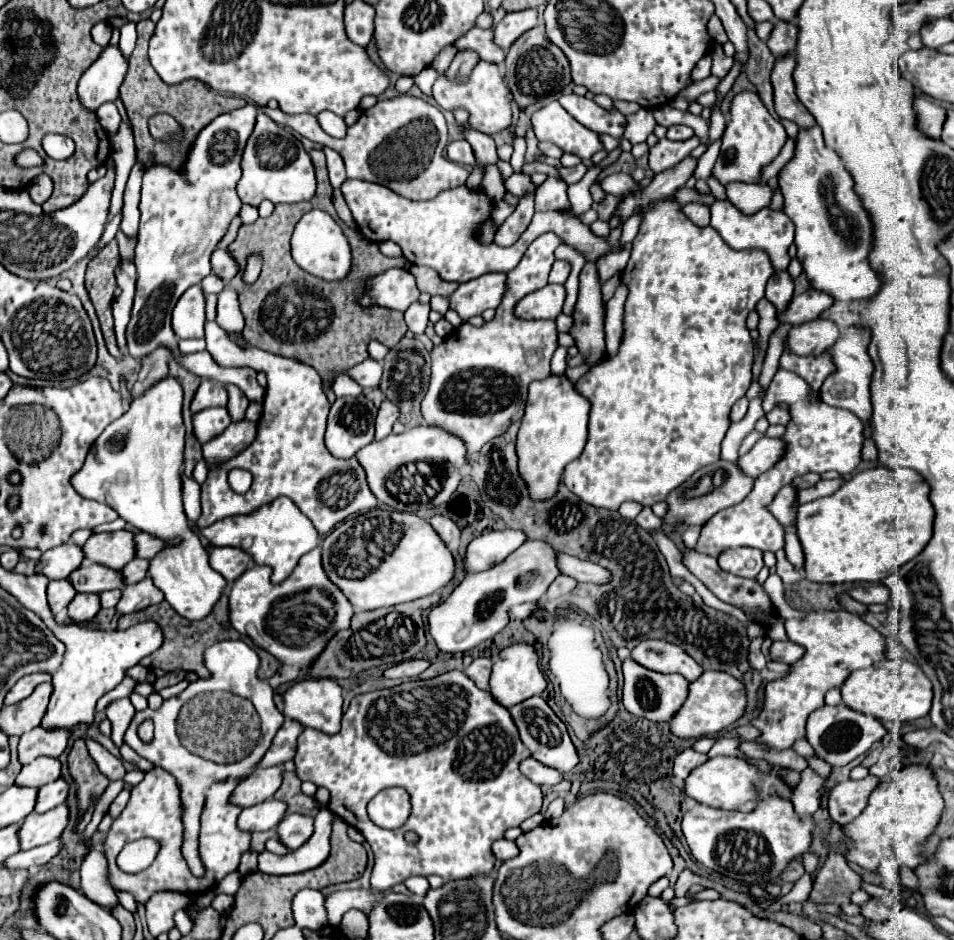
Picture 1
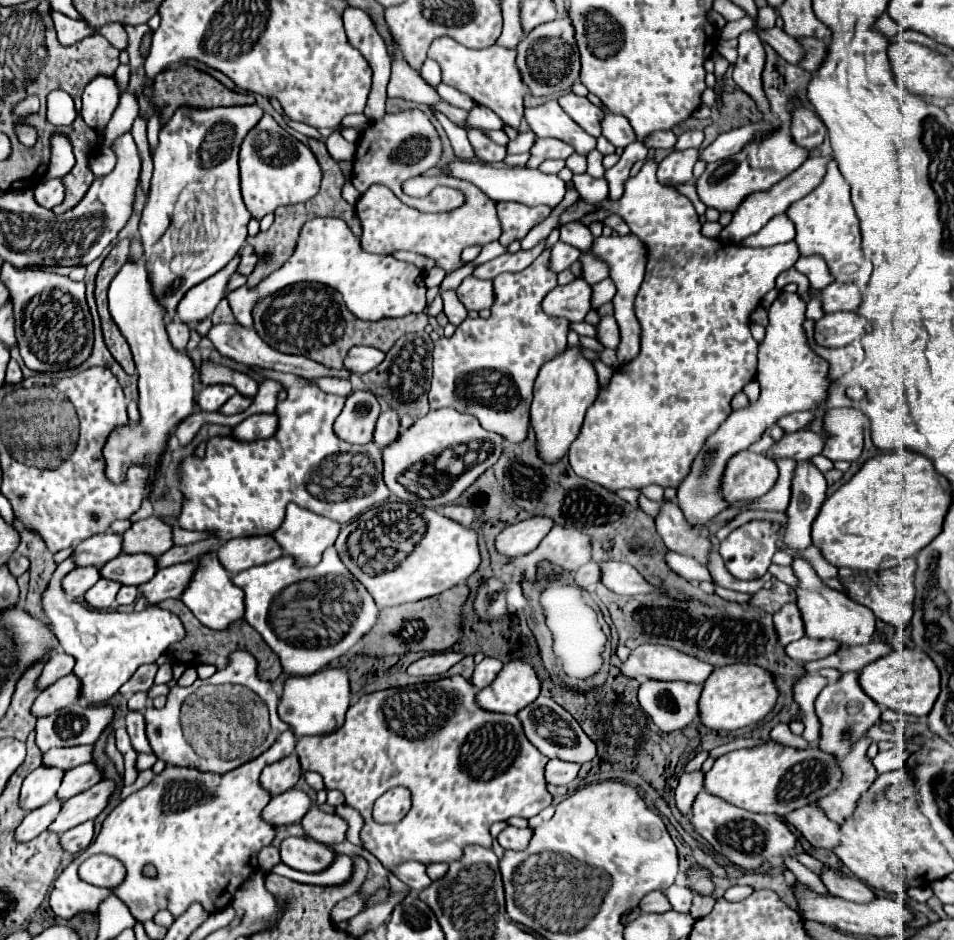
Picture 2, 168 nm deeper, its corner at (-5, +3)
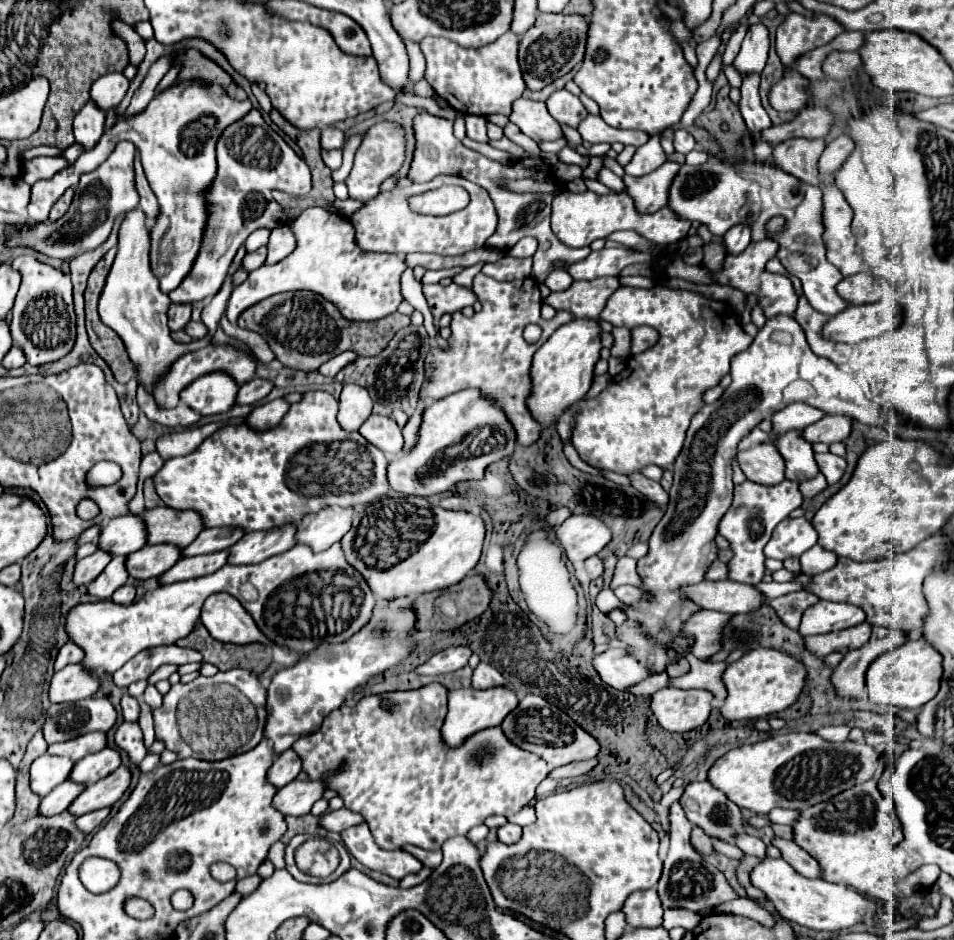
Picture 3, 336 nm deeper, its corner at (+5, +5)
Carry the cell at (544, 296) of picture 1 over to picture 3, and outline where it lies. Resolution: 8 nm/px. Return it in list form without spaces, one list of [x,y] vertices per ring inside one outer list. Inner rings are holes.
[[[616,277],[574,281],[568,289],[544,297],[542,303],[554,307],[556,311],[568,311],[574,319],[598,319],[606,299],[616,287],[620,287]]]

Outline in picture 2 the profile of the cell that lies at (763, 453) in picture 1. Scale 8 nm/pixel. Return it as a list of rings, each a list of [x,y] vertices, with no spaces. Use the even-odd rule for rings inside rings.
[[[798,431],[792,435],[784,435],[776,447],[772,447],[768,451],[768,455],[772,459],[780,459],[780,457],[790,457],[794,461],[806,461],[818,453],[822,453],[824,449],[824,435],[814,433],[814,431]]]

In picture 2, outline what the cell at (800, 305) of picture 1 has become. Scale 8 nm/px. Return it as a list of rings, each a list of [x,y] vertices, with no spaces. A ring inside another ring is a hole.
[[[832,283],[820,295],[826,313],[854,311],[858,309],[858,303],[862,303],[862,293],[854,283]]]

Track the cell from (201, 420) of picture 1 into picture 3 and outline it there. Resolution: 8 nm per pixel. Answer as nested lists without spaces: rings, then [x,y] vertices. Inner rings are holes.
[[[252,379],[248,383],[244,383],[238,393],[236,393],[236,405],[254,405],[260,399],[264,399],[270,391],[272,391],[272,383],[266,379]]]

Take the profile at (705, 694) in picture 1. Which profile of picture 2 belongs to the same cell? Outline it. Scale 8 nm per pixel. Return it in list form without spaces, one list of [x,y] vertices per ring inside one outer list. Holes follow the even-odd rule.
[[[728,665],[718,667],[704,683],[704,691],[700,697],[700,721],[710,729],[726,729],[734,731],[764,719],[774,707],[780,691],[774,683],[770,671],[758,665]]]

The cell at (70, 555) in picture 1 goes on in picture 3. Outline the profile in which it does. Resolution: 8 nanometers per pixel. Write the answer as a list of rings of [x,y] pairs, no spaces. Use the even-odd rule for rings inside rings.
[[[122,515],[110,519],[98,537],[98,549],[116,555],[130,555],[146,545],[144,521],[136,515]]]

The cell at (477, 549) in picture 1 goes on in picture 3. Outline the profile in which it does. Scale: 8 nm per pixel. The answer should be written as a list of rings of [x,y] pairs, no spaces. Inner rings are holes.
[[[560,507],[560,509],[556,509],[556,511],[552,511],[552,513],[548,513],[548,515],[544,517],[544,525],[552,529],[552,527],[560,525],[566,517],[570,517],[570,511],[568,511],[566,507]]]

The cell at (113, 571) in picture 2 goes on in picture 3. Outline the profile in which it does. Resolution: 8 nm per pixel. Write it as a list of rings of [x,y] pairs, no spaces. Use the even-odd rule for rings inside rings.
[[[144,545],[126,557],[128,575],[134,579],[150,579],[168,571],[180,559],[180,549],[172,545]]]

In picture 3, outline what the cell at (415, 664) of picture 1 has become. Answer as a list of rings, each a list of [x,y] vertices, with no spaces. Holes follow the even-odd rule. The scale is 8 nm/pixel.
[[[448,647],[444,651],[438,651],[432,655],[426,663],[418,665],[414,673],[418,675],[442,675],[442,673],[452,673],[458,671],[468,663],[468,657],[472,651],[468,647]]]

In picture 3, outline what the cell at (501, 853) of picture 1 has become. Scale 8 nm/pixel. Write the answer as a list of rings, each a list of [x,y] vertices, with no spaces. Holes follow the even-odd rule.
[[[506,823],[504,827],[498,827],[496,835],[498,835],[498,841],[502,841],[502,843],[506,843],[506,845],[512,845],[512,843],[520,841],[520,837],[522,837],[522,827],[520,827],[520,825],[514,825],[514,823]]]

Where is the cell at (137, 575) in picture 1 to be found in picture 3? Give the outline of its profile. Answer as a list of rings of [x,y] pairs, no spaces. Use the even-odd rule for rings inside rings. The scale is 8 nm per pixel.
[[[232,527],[204,529],[190,545],[186,545],[182,549],[182,557],[192,557],[192,555],[202,555],[202,553],[214,553],[214,551],[228,549],[242,535],[244,535],[242,531],[232,531]]]

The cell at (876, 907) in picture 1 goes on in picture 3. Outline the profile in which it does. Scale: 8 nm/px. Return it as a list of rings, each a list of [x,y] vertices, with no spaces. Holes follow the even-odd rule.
[[[774,839],[774,845],[782,851],[782,857],[804,877],[808,879],[822,879],[822,869],[820,869],[820,863],[810,857],[804,849],[800,849],[794,841],[784,841],[784,839]]]

